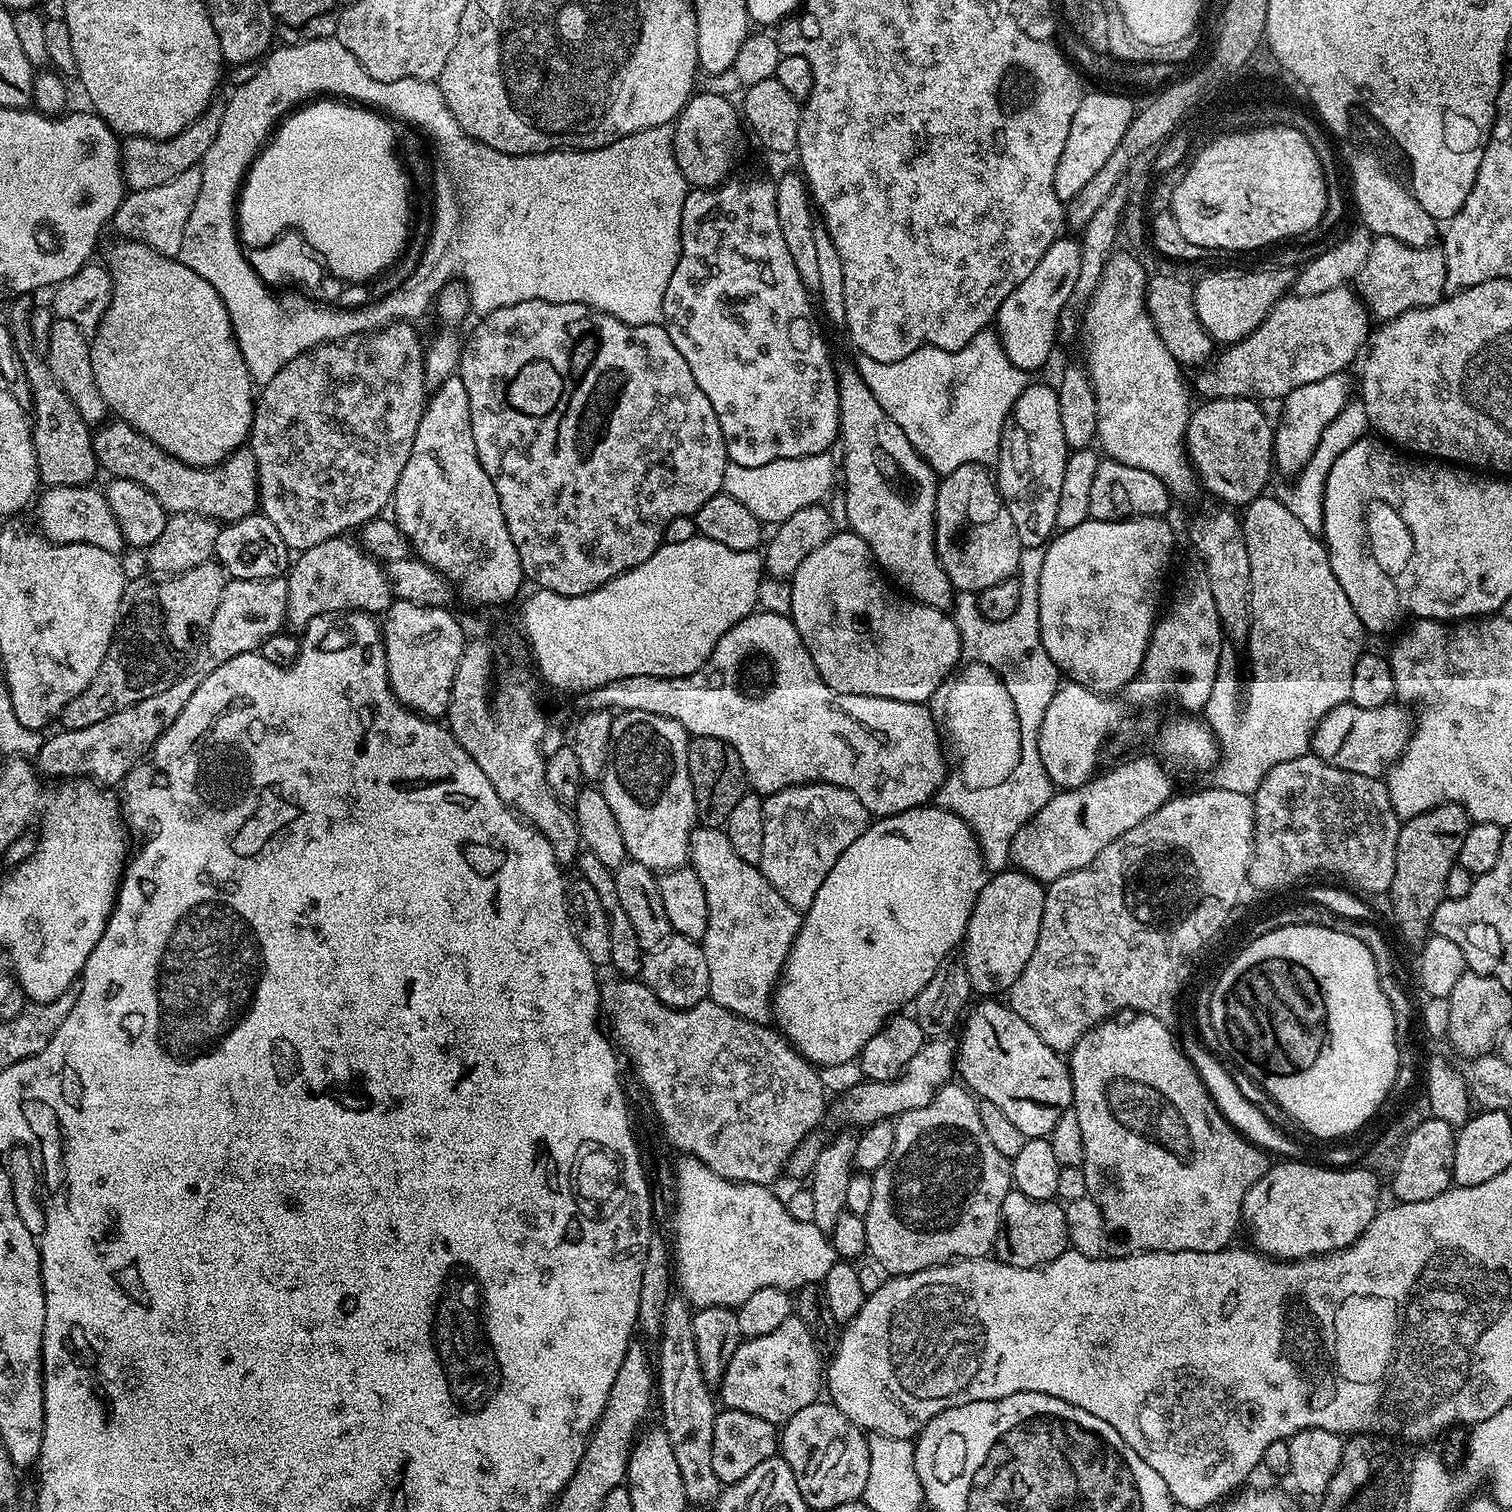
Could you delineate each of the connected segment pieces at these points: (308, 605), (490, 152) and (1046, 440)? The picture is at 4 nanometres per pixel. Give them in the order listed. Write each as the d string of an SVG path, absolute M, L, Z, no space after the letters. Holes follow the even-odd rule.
M335 536L310 550L299 553L286 573L288 581L287 623L303 630L316 616L338 612L367 612L383 614L394 599L394 588L381 561L369 556L355 539Z
M334 38L311 40L305 44L284 44L283 46L273 47L263 57L260 66L261 68L245 84L240 84L233 90L232 97L228 101L223 101L222 126L218 126L218 135L214 137L210 150L206 150L204 159L198 165L202 174L202 190L198 190L198 202L194 202L194 210L190 210L190 218L186 218L186 234L182 234L182 250L178 257L194 274L198 274L198 278L204 278L206 282L210 282L210 286L218 292L218 298L226 306L226 314L230 314L232 329L236 335L238 346L242 350L242 358L246 358L246 366L257 385L262 386L266 382L270 382L270 378L274 378L274 374L278 374L278 370L282 370L282 366L286 366L294 358L301 356L303 352L317 348L319 344L345 340L354 334L362 334L363 332L375 332L376 329L384 328L388 324L416 322L416 319L427 308L429 311L433 307L437 294L449 282L455 281L457 278L462 281L463 287L468 290L468 302L473 313L487 314L502 306L514 306L518 302L545 300L559 304L584 304L588 308L595 308L597 312L608 312L614 318L618 318L627 324L660 324L663 321L662 302L666 294L666 282L670 282L670 274L674 274L674 266L678 266L682 206L690 191L688 180L682 174L682 170L678 170L678 162L674 158L672 128L669 125L663 124L657 128L647 128L641 132L623 136L622 139L607 144L604 148L532 152L528 156L515 156L494 150L490 146L467 136L458 126L454 116L450 114L450 110L440 93L439 83L418 78L398 78L398 82L378 82L378 78L370 78L370 74L366 74L366 70L362 70L358 58L354 58L354 54L350 54L350 50L346 50L346 46L342 46L342 42L338 42ZM325 94L332 98L343 98L345 101L355 102L360 106L371 106L389 117L397 116L398 119L405 120L406 123L413 124L416 128L421 128L428 135L428 140L432 143L433 150L436 151L436 173L432 176L432 233L429 234L428 241L424 244L424 253L421 254L416 269L404 281L401 282L400 280L398 286L382 295L384 297L377 304L368 304L365 308L327 308L326 305L315 304L314 301L307 300L304 296L275 296L272 293L275 291L269 285L263 284L255 270L248 265L247 255L242 251L242 244L237 235L237 197L254 159L260 154L261 149L264 148L266 141L272 136L277 125L293 109L303 105L309 98L320 98Z
M1036 382L1031 383L1019 396L1004 426L1003 438L1000 440L1000 457L996 463L997 488L1014 520L1014 528L1018 531L1019 542L1023 549L1043 547L1057 529L1059 491L1062 490L1069 451L1069 446L1065 442L1065 434L1062 432L1056 388L1036 384Z

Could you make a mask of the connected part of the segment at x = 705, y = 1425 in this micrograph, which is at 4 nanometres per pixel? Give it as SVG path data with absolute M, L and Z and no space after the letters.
M680 1294L672 1295L666 1302L666 1314L658 1337L658 1408L660 1404L660 1412L664 1415L662 1427L670 1438L670 1450L674 1450L674 1459L682 1473L682 1486L686 1490L689 1505L712 1506L719 1500L722 1491L720 1479L718 1474L714 1474L714 1465L710 1459L718 1404L710 1386L702 1378L698 1350L694 1350L693 1311L692 1305Z

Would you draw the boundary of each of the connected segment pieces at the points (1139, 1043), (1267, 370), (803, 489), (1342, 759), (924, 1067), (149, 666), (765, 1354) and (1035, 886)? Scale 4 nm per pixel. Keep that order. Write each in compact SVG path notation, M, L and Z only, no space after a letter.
M1145 1012L1133 1015L1131 1018L1133 1020L1128 1020L1125 1024L1112 1024L1116 1022L1097 1024L1073 1046L1067 1057L1068 1069L1072 1075L1071 1111L1078 1114L1078 1123L1082 1129L1084 1151L1082 1167L1086 1174L1088 1196L1102 1210L1109 1229L1113 1233L1121 1232L1132 1247L1129 1249L1136 1252L1220 1252L1235 1241L1232 1239L1236 1236L1236 1227L1239 1229L1242 1224L1244 1199L1250 1186L1254 1186L1258 1178L1267 1174L1270 1167L1269 1153L1245 1140L1221 1114L1178 1040L1176 1044L1175 1038L1172 1037L1173 1029L1169 1025L1163 1024L1158 1018Z
M1351 287L1335 288L1334 290L1326 290L1326 294L1314 294L1313 296L1297 296L1295 294L1285 295L1284 299L1280 300L1272 307L1270 314L1253 330L1246 338L1242 338L1236 344L1227 345L1223 349L1224 352L1215 357L1214 363L1211 366L1204 366L1199 369L1200 372L1196 376L1196 384L1194 380L1194 388L1197 393L1201 392L1201 397L1215 398L1218 396L1242 396L1251 398L1257 402L1265 402L1264 400L1272 400L1283 398L1290 394L1290 390L1298 390L1298 386L1306 386L1309 382L1318 382L1318 378L1330 378L1330 374L1338 374L1339 372L1351 369L1351 364L1355 362L1356 355L1358 357L1365 351L1366 345L1370 340L1370 327L1368 328L1368 320L1370 321L1370 313L1363 300L1355 291L1351 292Z
M831 451L822 454L810 454L802 458L778 458L774 462L766 462L766 466L738 466L729 462L724 471L723 491L730 498L738 498L754 518L760 520L761 525L775 526L786 522L790 514L798 514L798 510L806 510L806 506L819 504L825 498L824 495L832 488L832 483L838 480L838 464L832 461Z
M1351 702L1334 706L1322 722L1312 732L1311 751L1320 760L1324 760L1330 766L1338 766L1338 770L1346 770L1363 776L1383 777L1388 769L1399 760L1404 748L1408 745L1408 739L1412 737L1414 727L1413 713L1403 703L1393 702L1381 708L1367 708Z
M932 1038L914 1054L908 1063L908 1069L897 1080L878 1082L868 1080L864 1084L856 1084L848 1088L836 1101L831 1101L830 1112L836 1115L840 1126L867 1126L876 1124L879 1120L887 1120L901 1116L903 1112L918 1110L918 1106L926 1106L934 1098L939 1088L953 1079L956 1068L956 1053L958 1044L952 1038Z
M209 562L167 578L152 579L156 580L129 579L125 583L110 650L106 650L90 686L60 711L58 720L65 729L94 726L94 722L166 690L193 663L196 647L201 647L207 637L214 610L218 610L226 573L219 563Z
M796 1314L788 1316L786 1322L782 1322L778 1330L770 1330L770 1334L741 1339L718 1386L724 1408L766 1418L766 1422L777 1426L794 1418L802 1406L817 1403L819 1392L822 1392L822 1357L811 1330Z
M1005 870L985 879L962 941L966 974L970 974L970 986L977 997L996 998L999 992L1007 993L1018 982L1018 974L1026 970L1026 962L1038 946L1038 930L1042 930L1045 891L1041 881L1019 870Z

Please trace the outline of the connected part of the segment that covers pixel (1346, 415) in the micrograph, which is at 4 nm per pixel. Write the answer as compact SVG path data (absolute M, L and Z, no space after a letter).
M1349 402L1334 418L1334 422L1326 426L1310 462L1306 462L1304 469L1289 483L1292 485L1282 492L1284 505L1288 507L1290 514L1294 514L1294 518L1298 518L1298 522L1302 522L1302 526L1306 526L1306 530L1310 530L1310 534L1320 536L1324 530L1324 491L1326 478L1330 474L1330 466L1334 466L1334 462L1338 462L1340 455L1350 450L1350 446L1354 446L1354 442L1365 439L1369 432L1370 425L1364 405L1359 402Z

